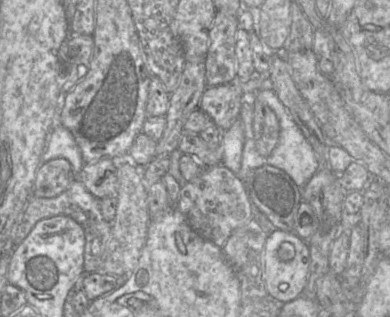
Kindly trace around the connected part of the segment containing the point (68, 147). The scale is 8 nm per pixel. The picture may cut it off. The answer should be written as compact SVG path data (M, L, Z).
M62 124L51 130L48 145L42 155L41 165L55 158L67 159L72 166L74 175L77 175L85 164L73 134Z

